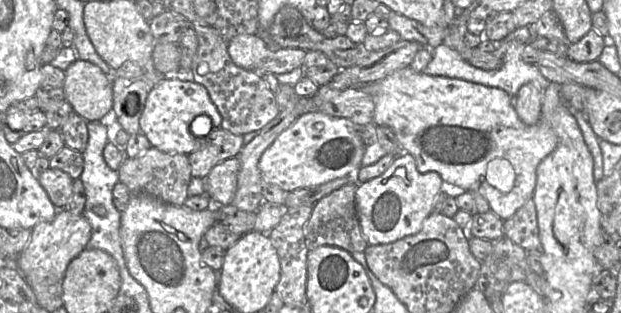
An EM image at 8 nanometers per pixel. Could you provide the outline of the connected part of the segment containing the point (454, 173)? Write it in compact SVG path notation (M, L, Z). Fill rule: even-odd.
M410 66L364 85L363 90L372 97L375 104L372 122L376 126L386 126L392 130L403 152L413 156L416 168L420 173L436 172L448 187L457 191L479 192L488 201L490 211L505 220L513 216L528 199L533 198L536 169L539 163L557 146L558 139L551 126L551 115L563 102L560 96L560 86L551 82L545 89L541 117L534 125L526 125L519 119L514 108L514 99L502 89L458 78L418 73ZM495 158L508 160L515 171L515 183L508 193L496 189L486 178L488 163Z

